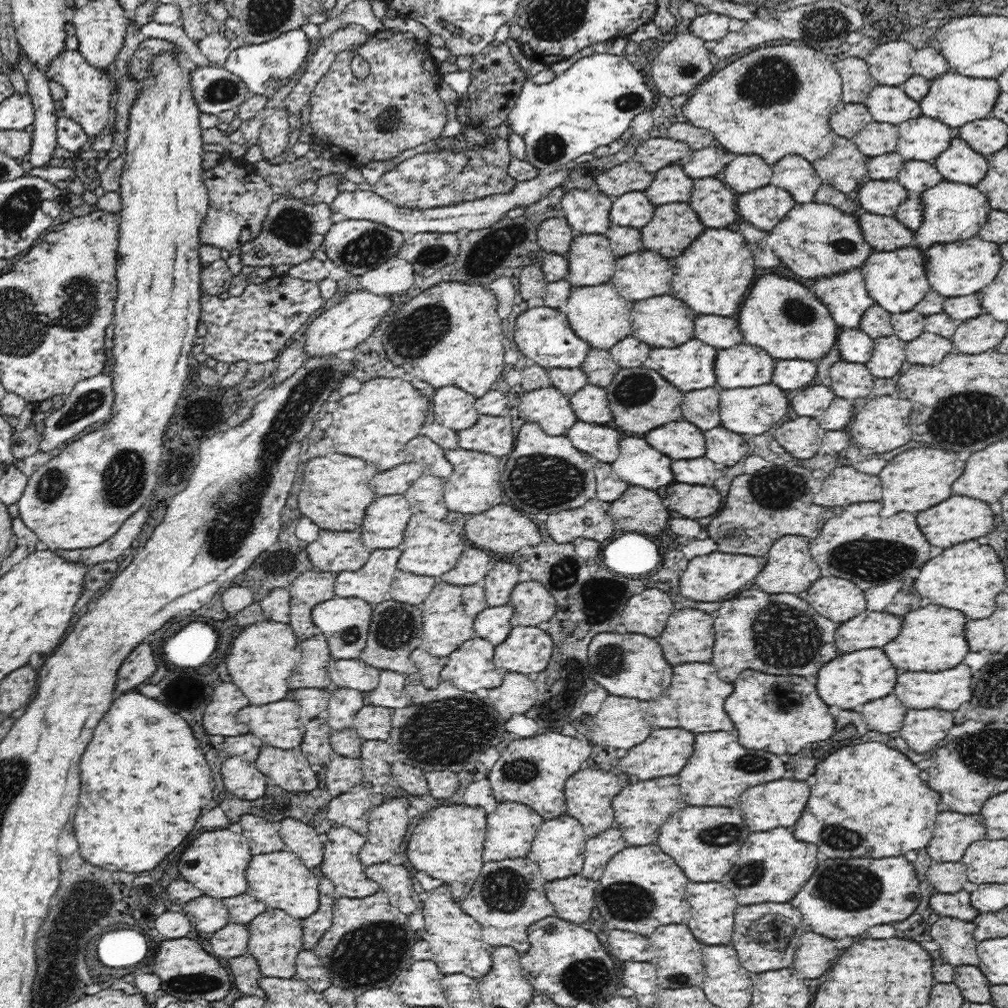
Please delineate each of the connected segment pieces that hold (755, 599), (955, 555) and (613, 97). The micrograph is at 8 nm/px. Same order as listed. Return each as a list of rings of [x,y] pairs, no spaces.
[[[746,590],[746,592],[736,594],[736,598],[725,599],[715,614],[718,616],[714,616],[716,646],[713,650],[712,664],[718,668],[720,680],[734,682],[738,674],[746,668],[766,672],[766,674],[778,674],[778,676],[816,676],[822,664],[838,656],[838,651],[834,646],[834,636],[839,623],[824,618],[810,603],[798,598],[798,595],[768,594],[762,590]]]
[[[968,540],[964,544],[956,544],[954,548],[944,550],[942,556],[925,562],[914,579],[914,590],[922,598],[930,598],[930,602],[936,606],[962,610],[968,620],[988,618],[996,610],[996,596],[1004,588],[1004,564],[988,544],[982,546],[976,540]]]
[[[516,41],[506,42],[510,53],[524,71],[524,82],[514,109],[509,113],[506,125],[510,132],[519,134],[526,145],[526,158],[532,167],[539,171],[546,168],[558,168],[576,160],[582,154],[594,152],[596,148],[618,140],[630,127],[632,120],[639,114],[648,111],[654,104],[654,96],[642,81],[639,67],[631,64],[624,55],[593,54],[577,60],[568,70],[554,77],[545,84],[530,80],[530,59],[521,52]]]

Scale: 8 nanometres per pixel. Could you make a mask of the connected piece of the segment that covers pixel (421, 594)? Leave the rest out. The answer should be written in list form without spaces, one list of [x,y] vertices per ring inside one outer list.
[[[397,569],[390,598],[400,604],[419,606],[432,593],[437,581],[433,576],[418,576]]]

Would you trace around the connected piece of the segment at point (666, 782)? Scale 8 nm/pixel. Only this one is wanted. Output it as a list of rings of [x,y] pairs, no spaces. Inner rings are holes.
[[[664,776],[647,781],[629,783],[613,799],[612,808],[615,816],[615,824],[628,846],[644,846],[654,843],[660,834],[660,827],[676,812],[678,798],[682,796],[680,792],[680,778],[678,776]]]

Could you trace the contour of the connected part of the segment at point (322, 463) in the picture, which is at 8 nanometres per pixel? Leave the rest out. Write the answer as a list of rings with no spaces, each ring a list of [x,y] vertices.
[[[344,454],[318,456],[306,464],[302,476],[302,488],[298,494],[298,509],[303,517],[314,522],[320,529],[336,532],[360,530],[368,504],[376,500],[368,482],[376,474],[376,468],[362,458]]]

